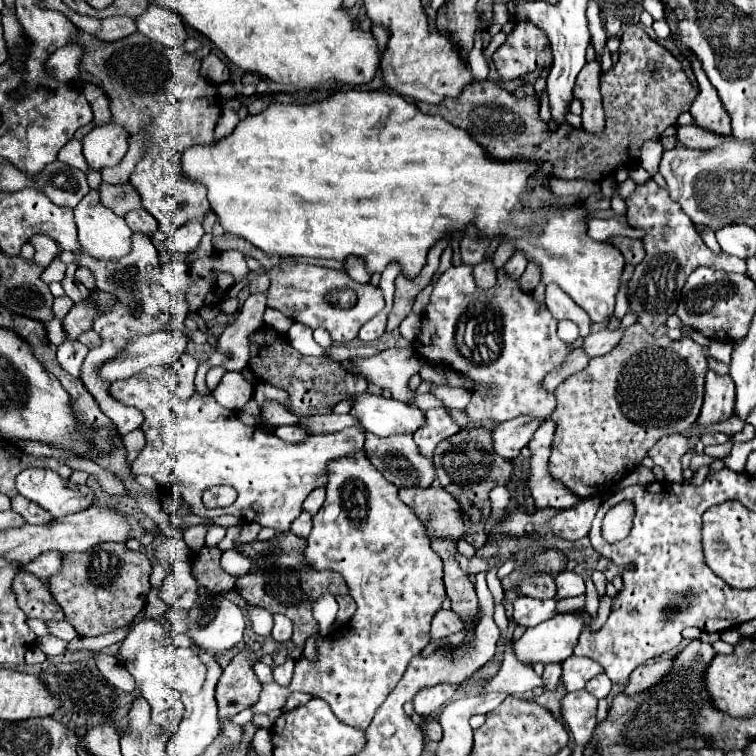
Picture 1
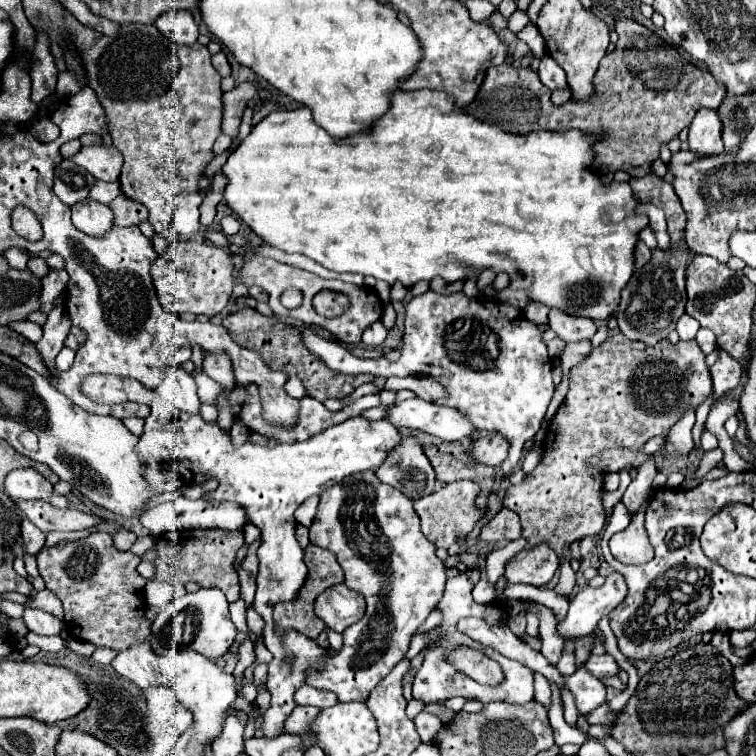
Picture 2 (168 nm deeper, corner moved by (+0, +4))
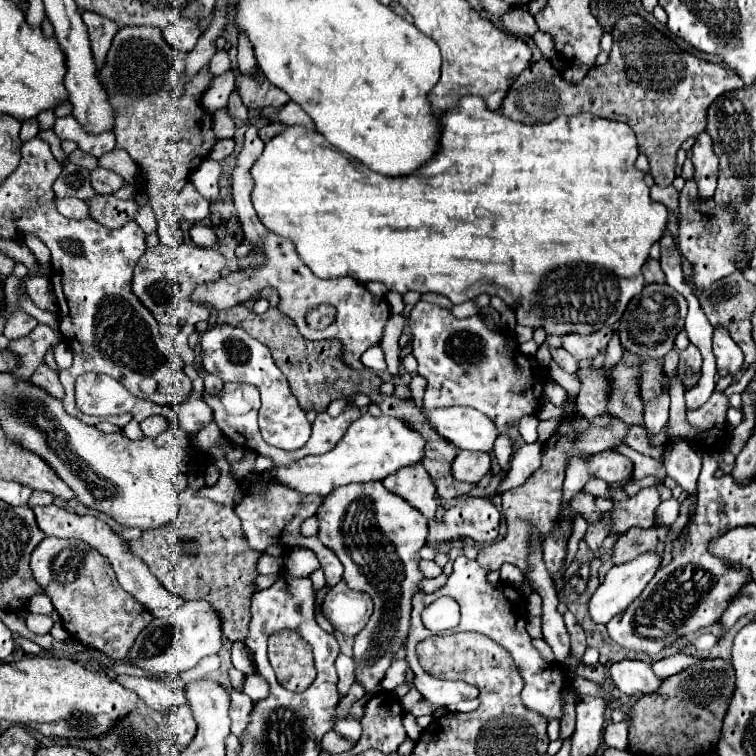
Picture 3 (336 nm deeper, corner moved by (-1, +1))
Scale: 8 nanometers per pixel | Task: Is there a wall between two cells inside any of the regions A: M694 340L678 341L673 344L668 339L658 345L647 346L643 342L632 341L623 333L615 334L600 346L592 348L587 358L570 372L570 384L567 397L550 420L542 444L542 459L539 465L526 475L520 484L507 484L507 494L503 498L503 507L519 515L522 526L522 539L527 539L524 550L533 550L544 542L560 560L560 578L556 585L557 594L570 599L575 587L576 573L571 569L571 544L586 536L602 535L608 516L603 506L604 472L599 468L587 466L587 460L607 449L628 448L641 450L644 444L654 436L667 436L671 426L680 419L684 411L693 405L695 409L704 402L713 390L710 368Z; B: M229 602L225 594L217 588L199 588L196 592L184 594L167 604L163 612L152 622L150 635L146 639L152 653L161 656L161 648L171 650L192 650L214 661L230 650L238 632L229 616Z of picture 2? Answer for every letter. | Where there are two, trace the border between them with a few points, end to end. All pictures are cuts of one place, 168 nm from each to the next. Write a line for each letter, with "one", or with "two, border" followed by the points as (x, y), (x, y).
A: one
B: one

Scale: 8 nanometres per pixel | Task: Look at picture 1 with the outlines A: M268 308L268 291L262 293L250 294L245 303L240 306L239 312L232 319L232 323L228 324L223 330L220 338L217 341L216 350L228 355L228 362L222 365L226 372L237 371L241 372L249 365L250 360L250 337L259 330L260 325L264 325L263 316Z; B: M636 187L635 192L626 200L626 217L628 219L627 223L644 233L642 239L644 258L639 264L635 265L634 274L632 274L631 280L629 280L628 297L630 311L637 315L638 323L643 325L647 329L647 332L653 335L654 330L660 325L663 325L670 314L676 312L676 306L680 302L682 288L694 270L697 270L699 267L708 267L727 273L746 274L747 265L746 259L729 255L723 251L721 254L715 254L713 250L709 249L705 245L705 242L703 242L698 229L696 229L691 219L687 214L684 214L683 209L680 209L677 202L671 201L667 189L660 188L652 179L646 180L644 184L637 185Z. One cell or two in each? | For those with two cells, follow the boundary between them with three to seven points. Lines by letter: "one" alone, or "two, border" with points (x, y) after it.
A: one
B: one

